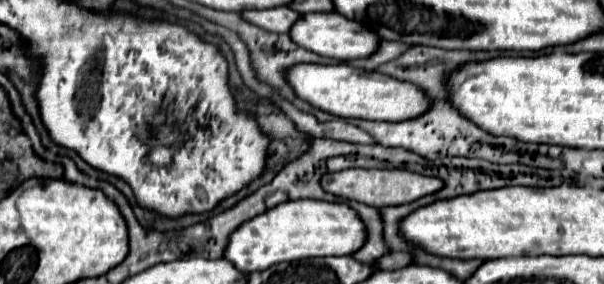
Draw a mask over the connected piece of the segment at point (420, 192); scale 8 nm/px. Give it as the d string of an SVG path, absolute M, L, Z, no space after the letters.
M346 169L346 171L324 175L322 187L334 193L336 197L354 199L372 207L388 207L388 205L412 203L424 195L432 195L442 189L442 181L438 177L426 177L404 169Z

